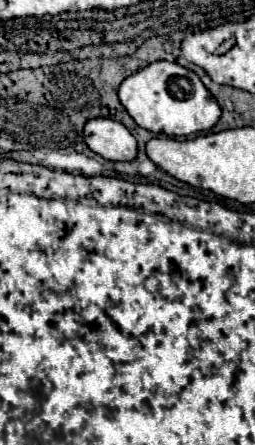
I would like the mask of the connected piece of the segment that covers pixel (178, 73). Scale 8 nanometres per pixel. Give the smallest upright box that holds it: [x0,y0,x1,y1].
[118,62,220,136]

